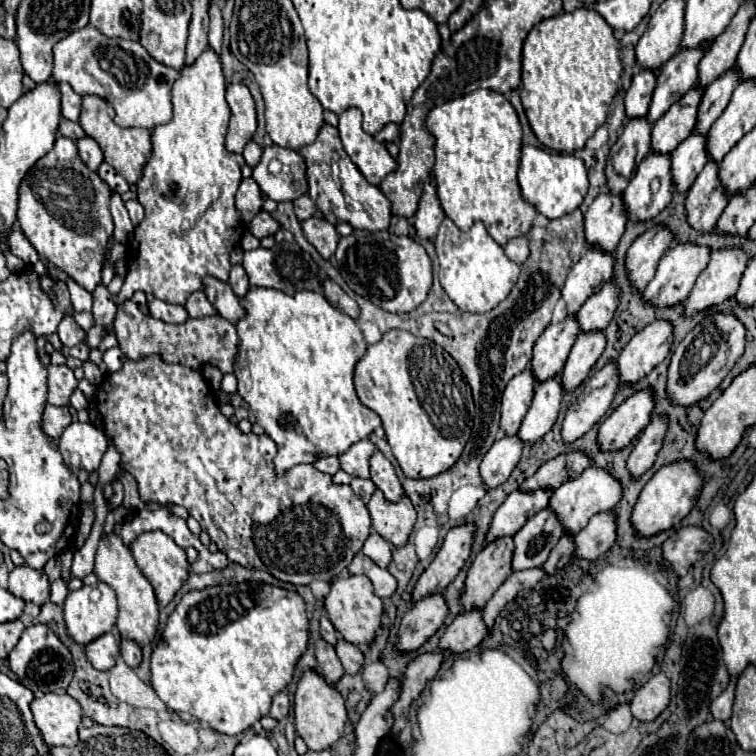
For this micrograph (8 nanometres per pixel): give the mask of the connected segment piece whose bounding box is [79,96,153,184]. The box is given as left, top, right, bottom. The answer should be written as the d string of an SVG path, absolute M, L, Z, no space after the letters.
M83 96L79 124L85 130L85 134L91 136L101 146L105 162L111 164L119 174L123 174L129 184L137 184L145 164L149 162L151 150L153 150L151 132L147 128L121 128L121 126L117 126L113 120L113 108L105 100L101 100L99 96Z

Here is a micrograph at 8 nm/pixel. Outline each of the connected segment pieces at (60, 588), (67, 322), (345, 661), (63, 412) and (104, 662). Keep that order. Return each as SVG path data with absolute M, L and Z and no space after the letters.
M57 578L57 580L51 582L51 602L63 604L67 594L69 594L69 588L67 588L67 584L63 582L63 578Z
M69 314L63 316L57 332L59 332L59 338L61 338L63 346L77 346L77 344L85 342L85 338L87 338L87 334L81 332L81 328L77 328L77 322Z
M339 638L335 650L337 650L337 656L339 656L345 672L347 674L359 674L359 670L363 666L363 654L361 654L361 650L355 644L351 644L351 642L343 640L343 638Z
M47 406L43 414L43 430L53 440L59 440L63 430L71 424L71 414L67 406Z
M103 634L85 646L85 654L97 670L109 670L119 658L119 640L113 634Z

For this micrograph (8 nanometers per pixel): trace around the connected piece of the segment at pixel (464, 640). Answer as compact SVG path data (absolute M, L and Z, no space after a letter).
M473 608L473 610L461 612L451 622L451 626L447 628L447 632L443 634L443 638L439 642L439 648L449 650L449 652L467 652L467 650L473 650L475 646L479 646L481 640L487 636L489 636L489 632L483 622L481 608Z

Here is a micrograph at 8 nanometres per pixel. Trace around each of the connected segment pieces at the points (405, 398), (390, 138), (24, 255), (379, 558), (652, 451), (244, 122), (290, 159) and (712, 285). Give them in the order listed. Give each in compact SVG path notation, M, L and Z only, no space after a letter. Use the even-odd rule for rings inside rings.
M389 330L359 360L355 390L359 400L379 414L387 442L407 478L437 476L459 460L473 428L473 398L459 364L441 346L405 330Z
M387 124L377 136L375 136L377 142L397 142L399 140L399 124Z
M15 224L15 230L9 234L9 250L19 256L25 264L35 264L39 260L39 254L35 248L29 244L29 240L23 236L19 224Z
M371 532L371 536L365 540L363 554L369 556L379 568L387 568L391 564L391 542L381 538L377 532Z
M657 414L651 418L651 422L641 432L641 436L639 436L629 460L627 460L627 468L633 478L639 478L643 472L647 472L653 466L657 452L661 450L665 432L667 432L667 424L669 424L667 416Z
M231 84L227 88L225 98L231 108L231 122L229 122L229 132L225 138L225 148L229 152L241 154L245 144L253 138L257 130L255 102L253 102L251 92L243 84Z
M281 146L265 148L261 162L253 168L253 178L265 192L265 196L277 202L291 202L309 192L309 184L305 180L305 158L289 148ZM275 154L277 160L283 164L281 172L277 174L269 170L269 164L275 160Z
M741 248L713 252L709 266L701 272L689 298L685 300L685 312L691 316L699 310L725 302L729 296L735 296L747 262L749 254Z

